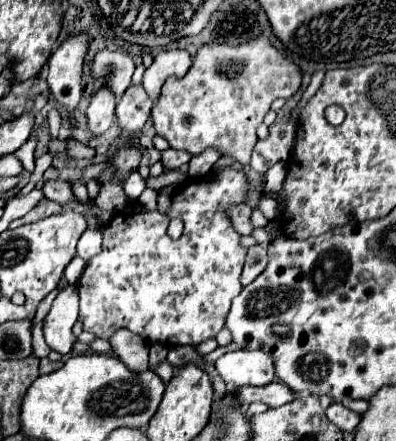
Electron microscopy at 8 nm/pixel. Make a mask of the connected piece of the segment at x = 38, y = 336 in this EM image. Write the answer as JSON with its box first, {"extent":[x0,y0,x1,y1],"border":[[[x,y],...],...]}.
{"extent":[33,321,49,359],"border":[[[43,321],[41,323],[37,323],[35,327],[33,327],[33,355],[35,357],[39,357],[39,359],[43,359],[43,357],[47,357],[49,355],[49,345],[45,343],[45,337],[43,337]]]}

